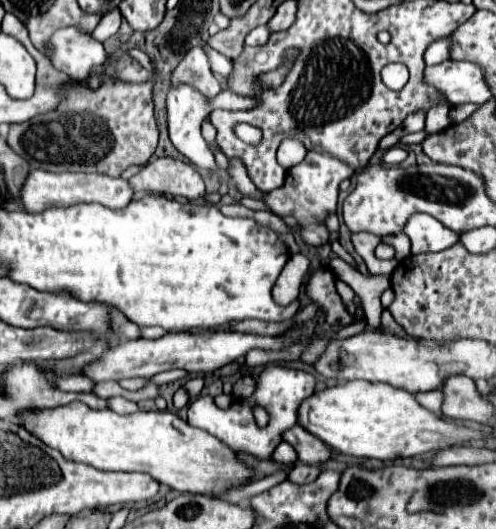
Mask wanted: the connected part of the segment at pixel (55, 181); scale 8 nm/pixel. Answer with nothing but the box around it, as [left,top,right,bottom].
[21,169,133,213]

